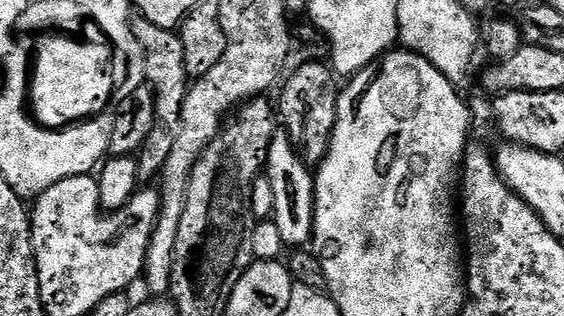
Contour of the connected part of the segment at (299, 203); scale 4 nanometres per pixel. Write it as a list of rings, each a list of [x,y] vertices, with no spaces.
[[[276,130],[264,161],[264,170],[269,183],[273,183],[273,220],[277,231],[281,231],[284,246],[306,246],[315,231],[315,179],[310,166],[296,155],[286,130]]]

